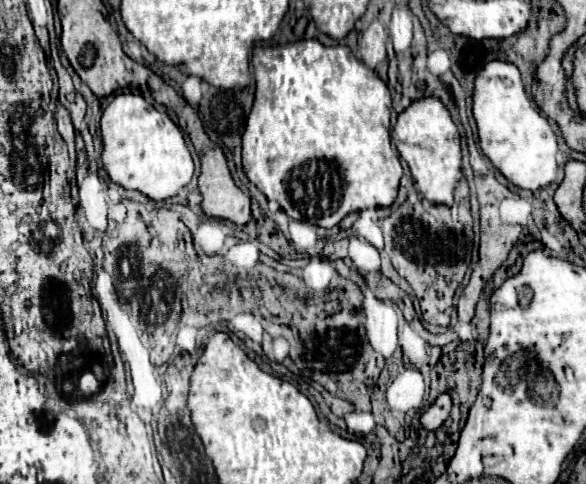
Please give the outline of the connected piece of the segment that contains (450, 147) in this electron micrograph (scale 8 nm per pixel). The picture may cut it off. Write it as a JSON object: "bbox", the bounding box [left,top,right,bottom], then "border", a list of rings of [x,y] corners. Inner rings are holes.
{"bbox":[392,98,462,206],"border":[[[422,98],[412,102],[400,116],[394,126],[392,138],[400,156],[406,160],[412,178],[420,190],[420,194],[432,204],[452,206],[454,188],[462,178],[460,170],[460,134],[438,98]]]}

